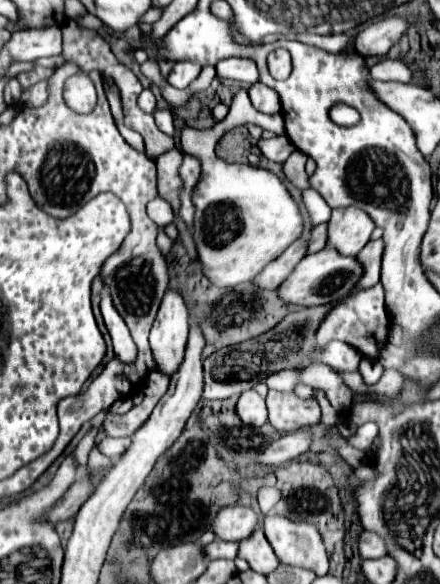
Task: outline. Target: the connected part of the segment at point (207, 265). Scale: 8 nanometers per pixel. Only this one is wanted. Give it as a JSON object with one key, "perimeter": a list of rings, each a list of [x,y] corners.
{"perimeter":[[[239,89],[233,95],[229,117],[225,117],[223,123],[217,123],[213,129],[189,129],[189,127],[185,127],[181,132],[181,151],[197,155],[203,163],[201,179],[197,183],[197,189],[193,191],[193,203],[197,207],[195,225],[193,225],[193,239],[197,243],[197,253],[199,253],[199,261],[203,263],[205,275],[209,277],[211,283],[215,283],[219,287],[235,287],[235,285],[253,281],[257,277],[257,273],[261,273],[261,269],[265,265],[269,265],[269,261],[277,259],[303,233],[303,217],[301,217],[299,205],[295,203],[293,195],[287,191],[285,183],[277,175],[273,175],[271,171],[267,171],[263,167],[255,167],[255,165],[227,163],[227,161],[223,161],[215,155],[214,149],[218,140],[229,129],[243,125],[243,123],[255,123],[255,125],[263,127],[265,131],[283,131],[283,114],[259,113],[251,105],[247,91]]]}

